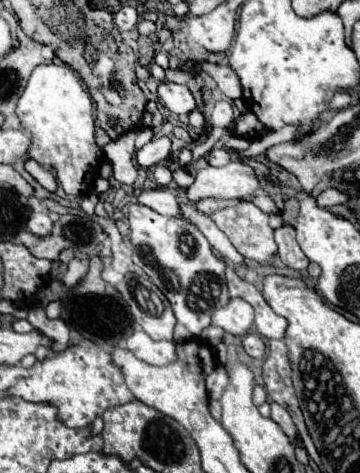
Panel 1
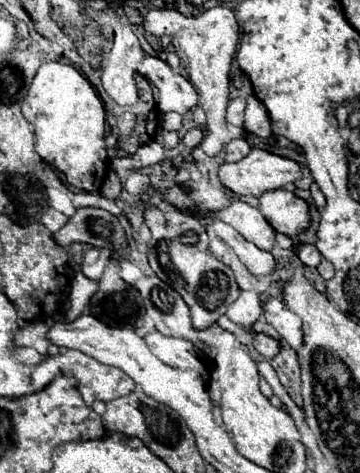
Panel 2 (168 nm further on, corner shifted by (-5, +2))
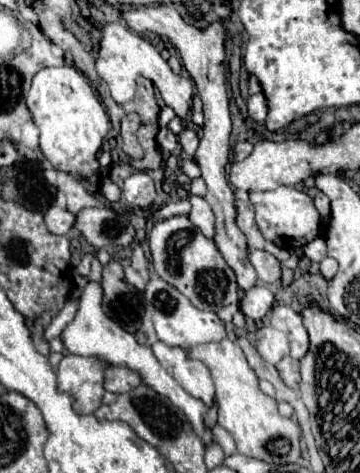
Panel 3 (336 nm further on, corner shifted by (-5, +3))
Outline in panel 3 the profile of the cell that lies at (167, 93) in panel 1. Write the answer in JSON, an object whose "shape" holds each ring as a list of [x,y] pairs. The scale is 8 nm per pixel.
{"shape":[[[105,23],[101,27],[101,41],[99,41],[99,53],[97,53],[97,61],[95,61],[95,69],[99,73],[99,77],[109,85],[111,97],[117,103],[129,103],[129,99],[133,97],[133,87],[139,75],[147,77],[153,81],[153,85],[157,85],[163,101],[167,107],[171,107],[175,111],[175,115],[183,121],[185,115],[191,109],[191,99],[193,99],[193,85],[191,79],[183,77],[183,75],[175,75],[169,67],[167,61],[163,61],[163,57],[159,55],[159,51],[141,35],[129,31],[123,23]]]}

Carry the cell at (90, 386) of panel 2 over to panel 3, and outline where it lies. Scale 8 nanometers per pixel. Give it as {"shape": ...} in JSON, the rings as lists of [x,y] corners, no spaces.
{"shape":[[[109,367],[105,373],[105,391],[111,393],[127,393],[139,383],[139,373],[127,367]]]}

